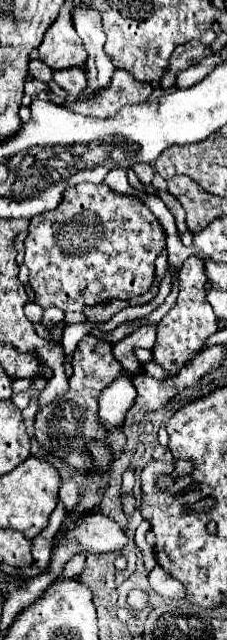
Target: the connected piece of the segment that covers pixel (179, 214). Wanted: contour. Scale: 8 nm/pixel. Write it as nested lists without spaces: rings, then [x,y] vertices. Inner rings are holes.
[[[156,189],[156,193],[173,214],[177,226],[177,232],[179,235],[182,235],[187,230],[187,224],[185,222],[185,210],[183,209],[182,205],[168,191]]]

